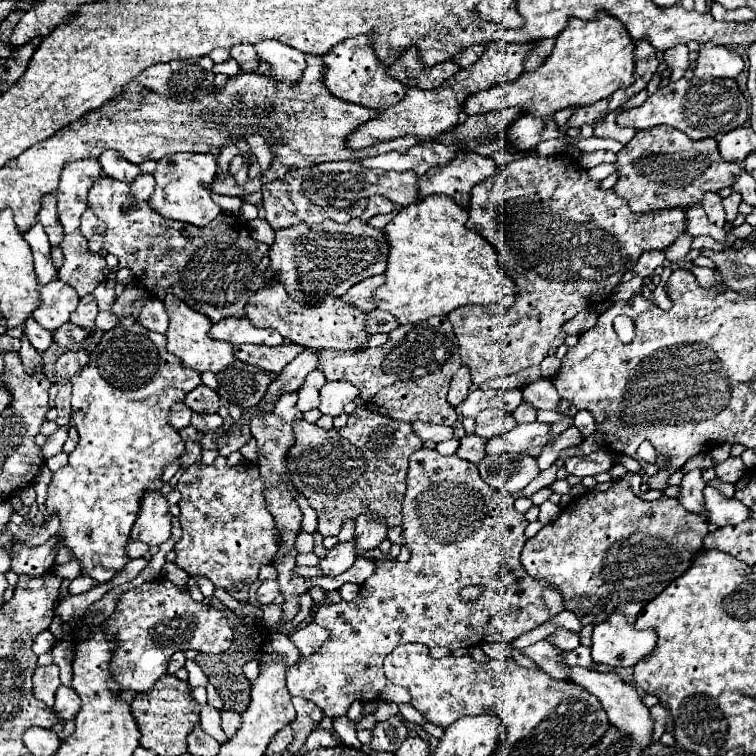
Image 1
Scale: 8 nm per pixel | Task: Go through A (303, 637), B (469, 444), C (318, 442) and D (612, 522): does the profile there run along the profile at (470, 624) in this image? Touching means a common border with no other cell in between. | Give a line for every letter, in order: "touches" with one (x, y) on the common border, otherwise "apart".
A: touches (323, 642)
B: touches (465, 459)
C: touches (405, 483)
D: touches (539, 580)

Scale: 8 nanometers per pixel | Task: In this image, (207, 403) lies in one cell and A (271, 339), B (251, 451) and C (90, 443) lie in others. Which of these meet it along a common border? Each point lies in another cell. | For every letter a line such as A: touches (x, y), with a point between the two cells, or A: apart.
A: apart
B: apart
C: touches (190, 391)

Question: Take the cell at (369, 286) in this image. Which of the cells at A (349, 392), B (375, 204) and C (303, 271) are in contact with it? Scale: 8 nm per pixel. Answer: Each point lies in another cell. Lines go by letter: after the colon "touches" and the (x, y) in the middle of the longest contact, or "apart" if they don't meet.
A: apart
B: apart
C: touches (361, 281)

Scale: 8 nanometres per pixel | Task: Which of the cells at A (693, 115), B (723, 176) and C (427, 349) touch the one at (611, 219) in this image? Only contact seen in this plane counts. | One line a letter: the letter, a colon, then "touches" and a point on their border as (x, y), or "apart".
A: apart
B: touches (647, 212)
C: touches (456, 338)

